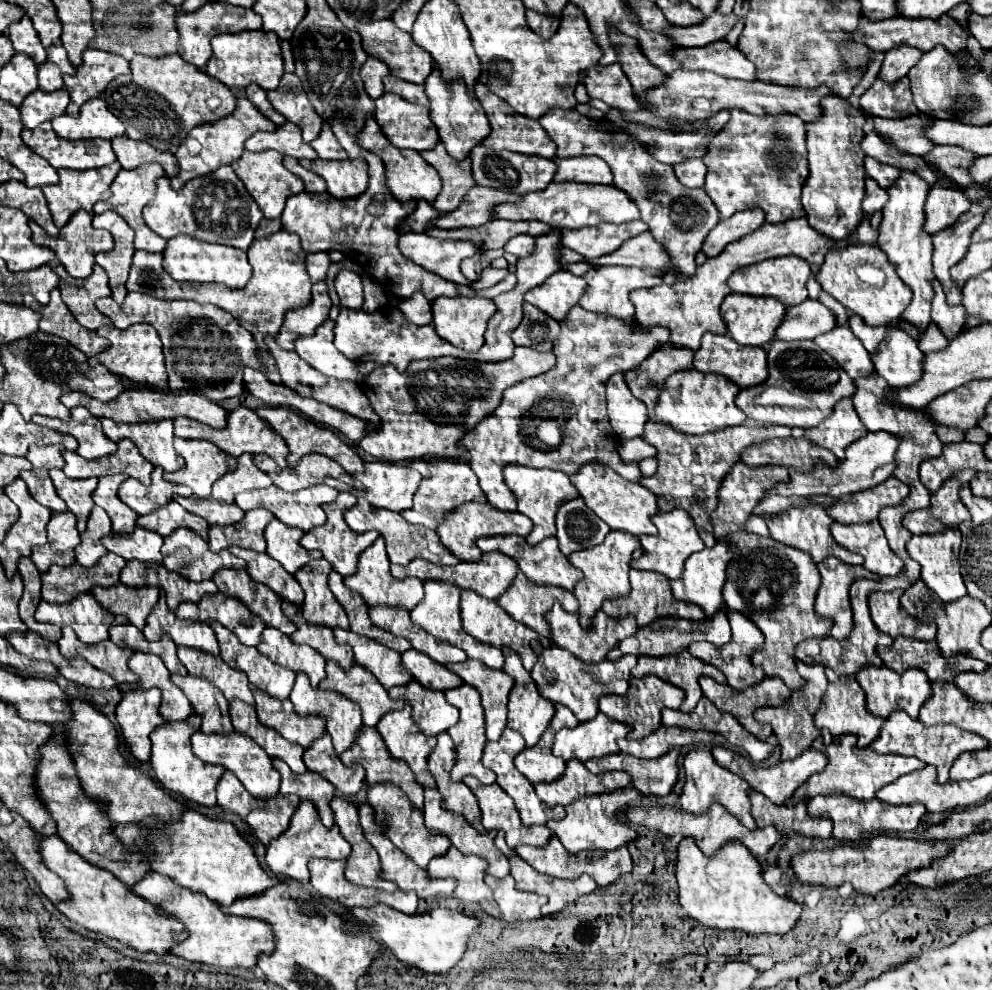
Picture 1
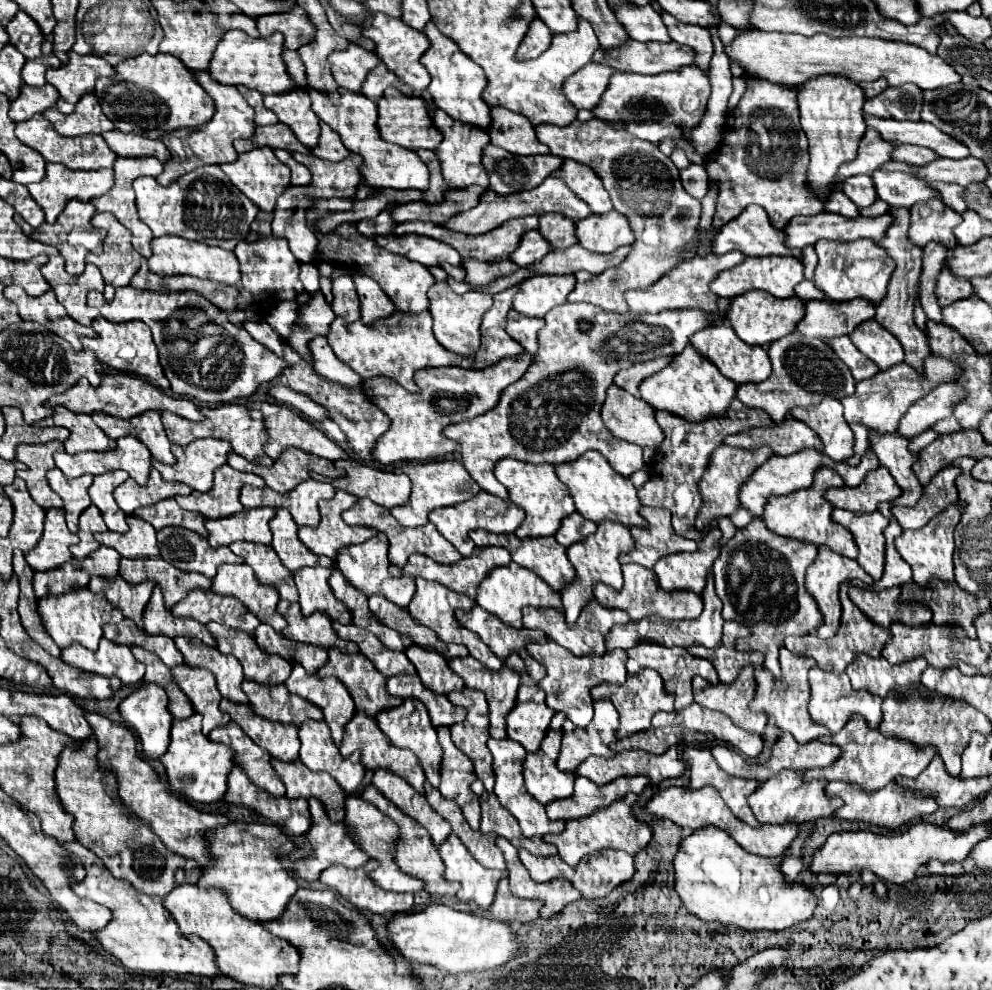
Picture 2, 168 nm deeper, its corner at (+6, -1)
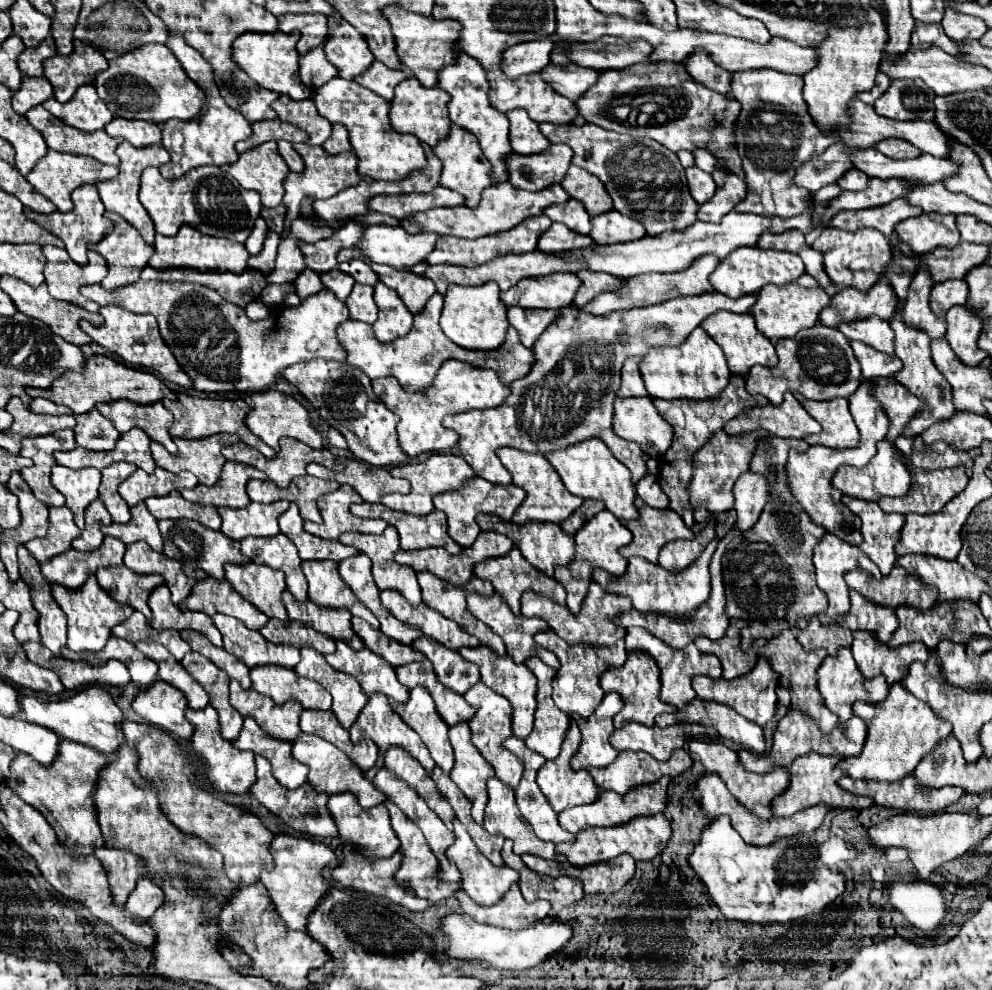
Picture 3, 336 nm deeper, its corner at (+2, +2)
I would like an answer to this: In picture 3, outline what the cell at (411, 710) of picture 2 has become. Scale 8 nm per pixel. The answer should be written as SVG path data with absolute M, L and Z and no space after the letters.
M416 686L410 690L410 698L404 704L392 700L392 708L400 714L400 718L418 732L426 748L430 750L434 762L450 774L454 766L454 752L448 742L448 724L436 710L436 704L430 692L424 686Z

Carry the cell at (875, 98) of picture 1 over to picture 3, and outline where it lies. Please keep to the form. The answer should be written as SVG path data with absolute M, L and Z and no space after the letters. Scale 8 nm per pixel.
M894 80L876 100L874 110L892 120L934 120L934 90L920 80Z

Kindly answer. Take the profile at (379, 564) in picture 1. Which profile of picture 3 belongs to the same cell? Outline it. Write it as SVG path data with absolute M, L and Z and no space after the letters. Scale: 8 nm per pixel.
M388 526L382 534L360 534L360 532L344 532L338 538L342 544L348 546L358 546L358 550L362 550L370 560L372 560L372 574L374 580L378 584L380 590L398 590L412 606L418 606L422 602L422 594L420 594L420 586L416 580L416 572L410 570L410 566L400 566L394 562L394 554L398 552L400 544L398 544L398 530L394 526Z

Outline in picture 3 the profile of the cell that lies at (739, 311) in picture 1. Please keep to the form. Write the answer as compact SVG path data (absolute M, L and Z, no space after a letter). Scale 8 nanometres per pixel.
M796 282L792 284L784 284L784 286L764 286L758 292L758 302L752 306L752 316L756 320L758 330L768 336L768 338L792 338L794 334L798 334L804 328L810 328L814 324L818 324L820 320L820 312L830 304L830 296L820 288L802 288Z

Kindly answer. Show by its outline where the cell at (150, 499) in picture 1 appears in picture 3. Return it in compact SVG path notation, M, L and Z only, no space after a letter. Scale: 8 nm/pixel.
M156 468L154 474L146 474L144 470L136 470L132 476L128 476L118 492L126 500L128 506L136 506L140 500L146 500L150 496L166 496L172 490L182 490L174 486L188 486L194 488L198 484L198 478L192 472L180 472L172 474L164 468Z

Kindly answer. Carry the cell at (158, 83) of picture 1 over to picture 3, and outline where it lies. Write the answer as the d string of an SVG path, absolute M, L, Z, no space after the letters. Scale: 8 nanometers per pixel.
M144 44L110 60L108 68L96 74L96 90L114 116L152 120L158 124L170 118L196 118L206 102L202 88L188 78L164 44Z

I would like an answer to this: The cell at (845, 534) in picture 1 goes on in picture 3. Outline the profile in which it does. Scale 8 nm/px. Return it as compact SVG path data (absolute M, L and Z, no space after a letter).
M846 494L842 496L842 502L862 518L862 552L866 552L870 560L878 564L882 576L890 574L898 558L894 546L898 544L906 516L896 512L884 512L876 502L852 498Z

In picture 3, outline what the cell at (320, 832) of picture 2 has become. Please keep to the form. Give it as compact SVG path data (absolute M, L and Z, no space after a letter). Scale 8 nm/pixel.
M342 792L342 794L332 794L328 798L328 806L330 806L330 812L334 814L334 820L338 822L342 842L356 844L364 856L368 856L368 858L384 858L386 856L388 858L390 854L394 854L400 848L400 840L398 840L396 832L392 830L390 812L386 808L386 804L378 804L374 808L362 808L354 794Z

